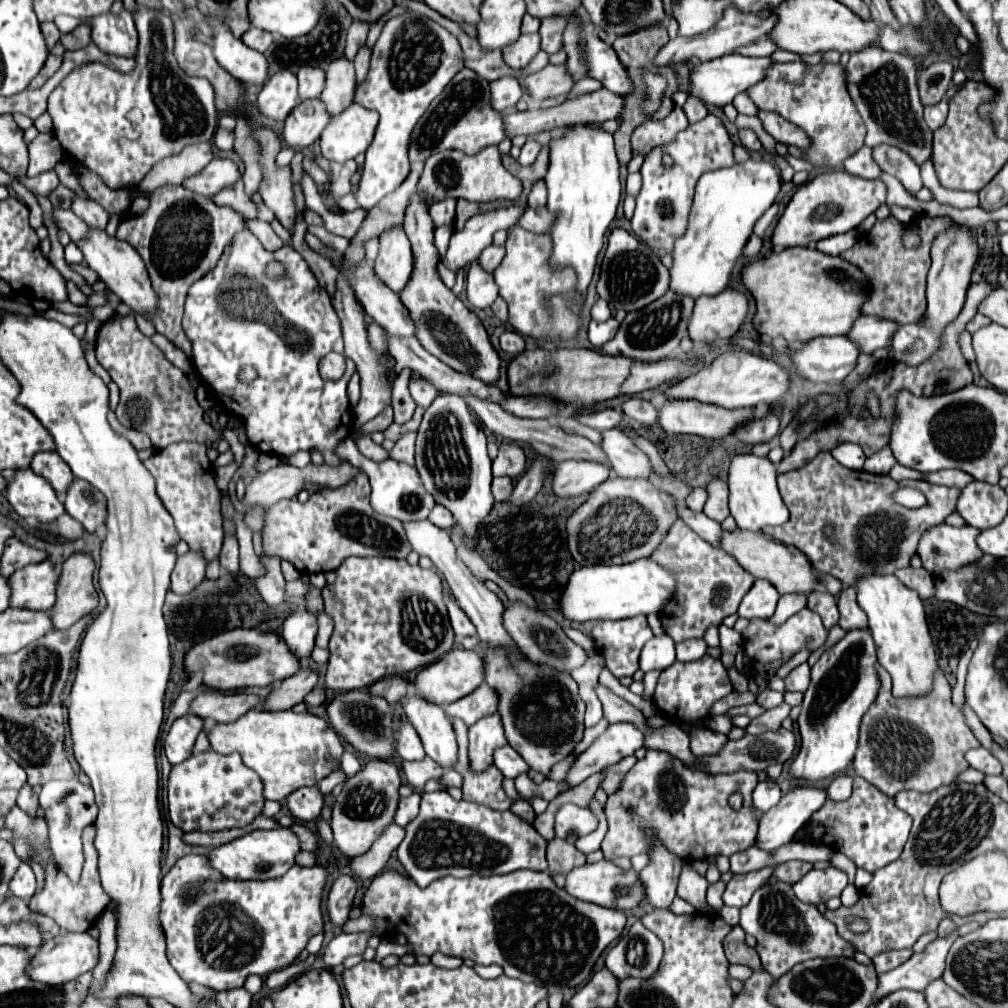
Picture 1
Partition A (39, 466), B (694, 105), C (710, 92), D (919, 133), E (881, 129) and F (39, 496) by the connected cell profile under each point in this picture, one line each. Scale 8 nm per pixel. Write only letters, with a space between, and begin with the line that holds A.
A
B
C
D E
F

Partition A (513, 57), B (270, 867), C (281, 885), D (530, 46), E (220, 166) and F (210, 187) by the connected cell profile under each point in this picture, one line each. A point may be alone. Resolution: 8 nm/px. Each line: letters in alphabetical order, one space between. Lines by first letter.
A D
B
C
E F

